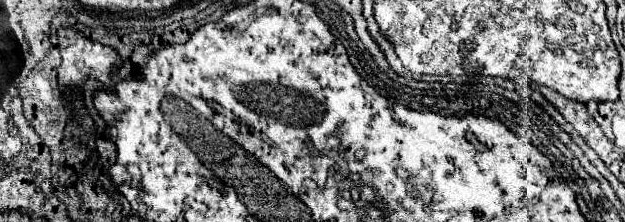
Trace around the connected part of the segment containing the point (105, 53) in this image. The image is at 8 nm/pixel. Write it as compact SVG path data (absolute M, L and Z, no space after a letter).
M61 27L57 35L63 59L57 71L63 89L81 85L85 77L95 77L103 85L109 85L109 69L119 65L119 55L111 47L87 39L73 27Z

